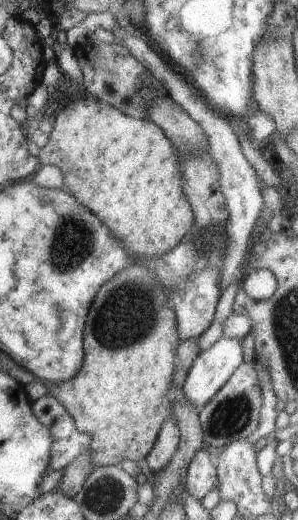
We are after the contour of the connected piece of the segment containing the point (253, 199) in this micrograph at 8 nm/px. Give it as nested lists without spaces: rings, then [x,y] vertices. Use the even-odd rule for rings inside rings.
[[[116,26],[112,32],[117,40],[121,40],[122,46],[153,74],[153,78],[161,83],[161,86],[165,88],[170,98],[179,104],[203,128],[203,132],[207,135],[213,160],[219,166],[219,184],[221,184],[221,192],[223,192],[225,198],[225,206],[227,206],[227,210],[230,212],[229,222],[226,228],[227,242],[225,242],[225,258],[223,258],[221,284],[219,284],[221,286],[222,296],[223,292],[235,279],[235,273],[237,273],[239,266],[243,264],[243,260],[247,254],[249,236],[253,233],[253,228],[255,228],[255,224],[258,222],[261,210],[264,207],[261,191],[259,192],[260,188],[257,188],[259,178],[256,175],[255,169],[251,166],[245,155],[243,155],[237,139],[238,137],[235,135],[229,123],[222,115],[215,112],[209,106],[202,93],[189,80],[183,79],[180,74],[169,68],[165,60],[162,60],[157,51],[155,51],[155,48],[145,42],[145,40],[129,34],[127,30],[119,26]]]

